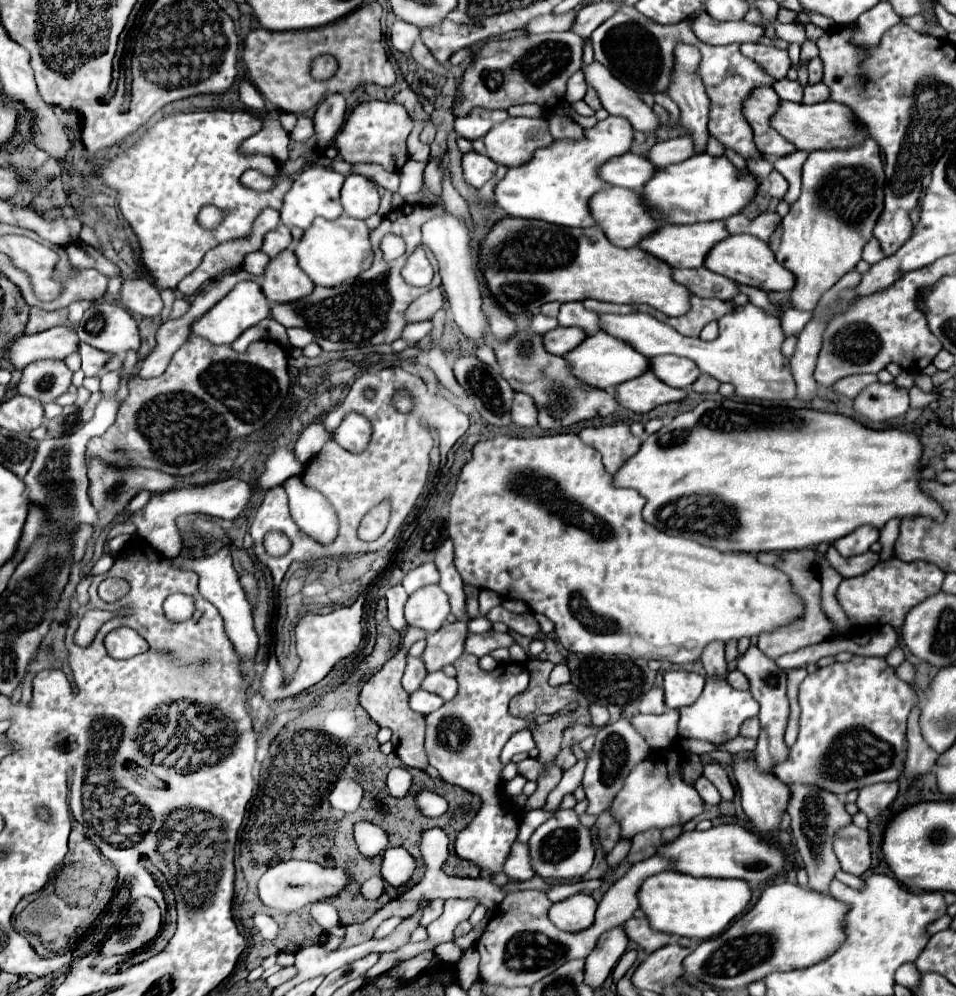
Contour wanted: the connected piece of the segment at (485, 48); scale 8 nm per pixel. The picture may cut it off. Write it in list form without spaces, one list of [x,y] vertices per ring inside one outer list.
[[[573,31],[565,33],[523,33],[507,41],[487,41],[473,51],[473,61],[467,65],[457,89],[461,95],[453,101],[451,113],[455,117],[467,115],[473,107],[485,109],[509,109],[511,105],[537,103],[553,109],[563,101],[567,79],[581,69],[583,37]]]

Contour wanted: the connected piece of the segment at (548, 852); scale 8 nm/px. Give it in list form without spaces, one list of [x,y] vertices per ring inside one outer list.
[[[561,809],[539,825],[529,839],[529,849],[535,873],[545,879],[579,879],[591,869],[595,857],[591,827],[585,827],[573,809]]]

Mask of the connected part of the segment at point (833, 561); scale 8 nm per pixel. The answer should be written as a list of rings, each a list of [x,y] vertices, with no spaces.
[[[829,547],[827,553],[825,553],[825,559],[827,563],[841,575],[841,577],[855,577],[855,575],[863,575],[865,571],[869,571],[877,561],[879,561],[879,555],[873,553],[873,551],[867,551],[865,555],[857,555],[857,557],[841,557],[837,553],[835,547]]]

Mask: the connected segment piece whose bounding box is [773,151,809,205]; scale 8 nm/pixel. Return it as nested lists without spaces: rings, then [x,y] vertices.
[[[795,151],[793,155],[779,157],[779,159],[773,163],[773,167],[775,167],[775,169],[787,179],[787,183],[789,183],[789,191],[787,191],[787,195],[783,197],[783,201],[787,201],[789,205],[795,203],[797,197],[799,197],[799,189],[801,189],[801,167],[803,167],[807,155],[809,155],[809,153],[805,153],[805,151]]]

